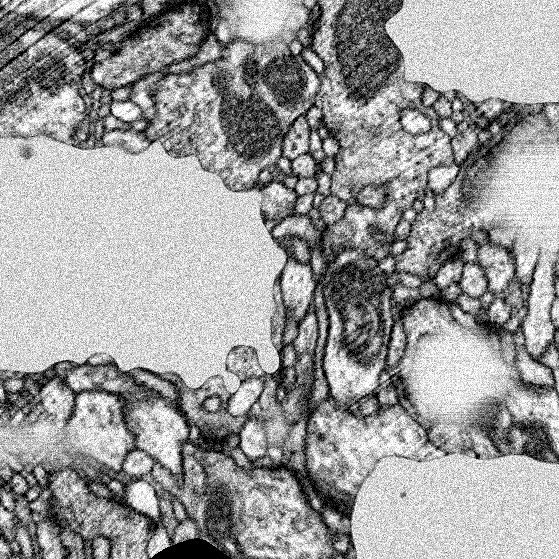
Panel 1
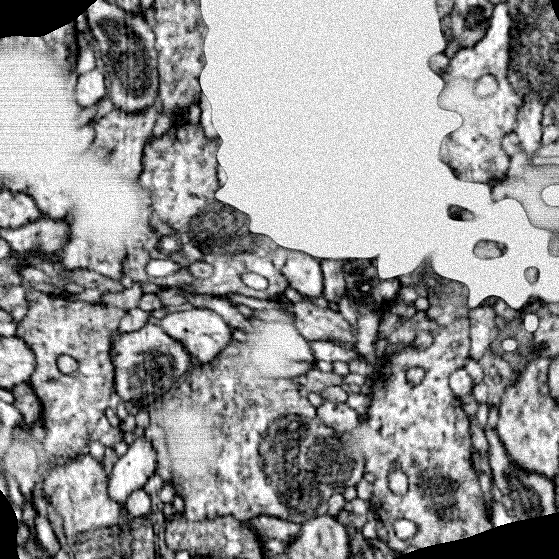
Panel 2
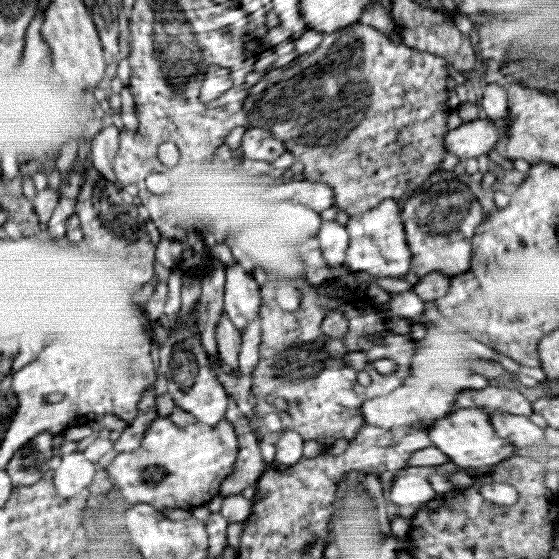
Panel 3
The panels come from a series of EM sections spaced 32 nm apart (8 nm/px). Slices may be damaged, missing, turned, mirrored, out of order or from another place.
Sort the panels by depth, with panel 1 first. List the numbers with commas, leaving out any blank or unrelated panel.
1, 3, 2

